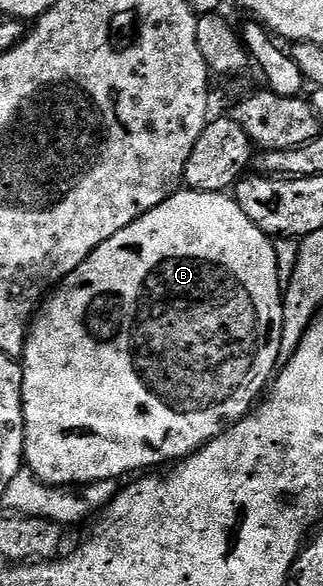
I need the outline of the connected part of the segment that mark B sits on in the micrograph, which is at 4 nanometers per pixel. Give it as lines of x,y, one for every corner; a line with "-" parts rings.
178,189
176,193
167,201
163,201
155,209
143,213
127,229
119,229
115,237
103,241
75,269
71,274
58,283
55,290
42,302
35,318
32,320
29,337
25,341
25,354
23,356
23,421
25,422
25,462
24,466
39,481
48,483
51,487
72,487
79,483
94,483
95,481
107,481
108,479
120,480
121,475
132,476
134,473
144,472
146,469
157,469
160,463
164,465
172,464
174,461
180,461
187,456
192,455
207,441
211,441
215,436
220,435
226,427
237,423
250,409
262,398
263,392
270,386
275,372
279,367
279,360
282,358
281,334
283,333
283,275
277,272
277,251
273,248
274,240
265,232
260,231
243,213
243,209
238,205
236,198
232,194
216,191
215,193
203,193
202,191
191,191
188,189

